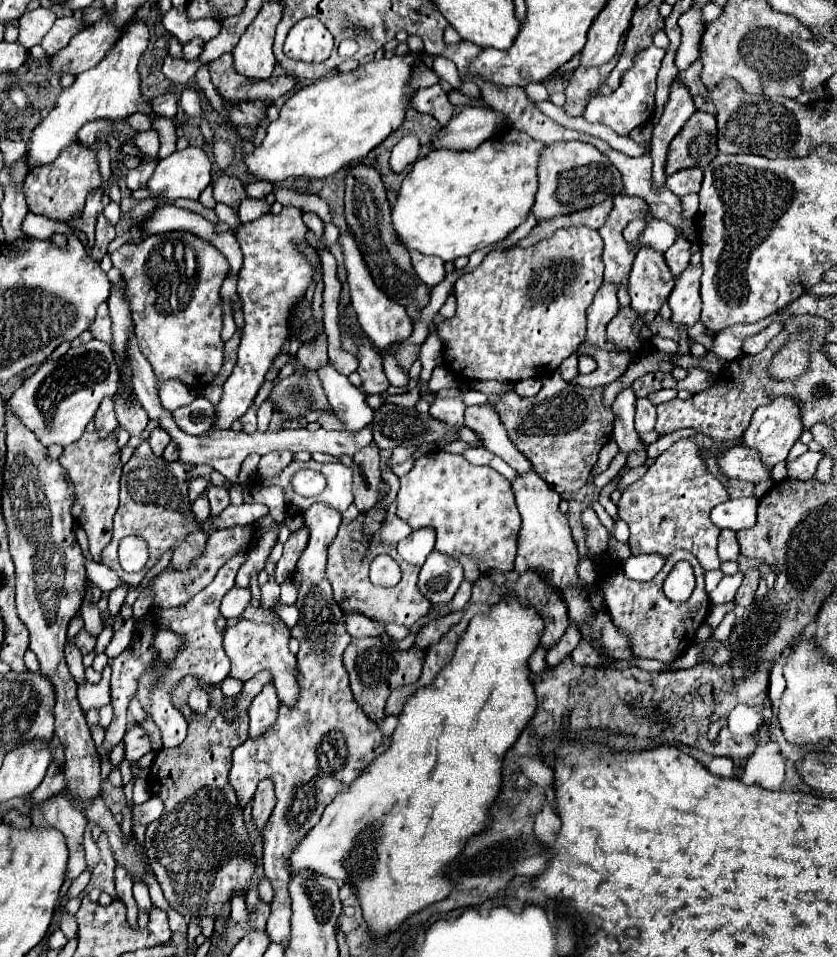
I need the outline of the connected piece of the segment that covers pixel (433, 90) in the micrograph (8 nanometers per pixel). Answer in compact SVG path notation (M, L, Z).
M433 85L427 89L419 89L413 95L413 109L419 113L429 113L433 115L443 127L453 119L455 107L449 101L449 93L441 89L441 85Z

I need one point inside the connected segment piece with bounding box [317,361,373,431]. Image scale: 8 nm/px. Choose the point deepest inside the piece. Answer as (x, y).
(348, 403)

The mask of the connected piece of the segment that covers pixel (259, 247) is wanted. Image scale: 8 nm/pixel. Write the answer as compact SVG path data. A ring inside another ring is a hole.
M283 207L279 215L265 213L259 219L245 223L237 233L237 241L243 251L237 293L243 299L245 327L237 365L223 387L223 397L217 405L219 423L215 429L229 429L231 423L249 409L261 383L265 381L267 371L289 339L289 315L295 303L303 299L315 273L311 261L301 251L301 247L309 247L307 231L309 229L303 221L303 211L297 207Z

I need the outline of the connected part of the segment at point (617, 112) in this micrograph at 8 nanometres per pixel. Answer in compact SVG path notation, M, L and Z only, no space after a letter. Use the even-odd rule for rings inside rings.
M655 45L639 51L635 55L633 69L629 69L627 75L623 75L619 89L607 97L591 99L591 103L587 105L587 109L583 113L583 119L587 119L589 123L603 123L603 125L611 127L617 135L623 135L623 137L629 135L631 129L647 123L655 109L655 77L657 77L657 71L661 67L663 55L665 55L665 51L657 49Z

